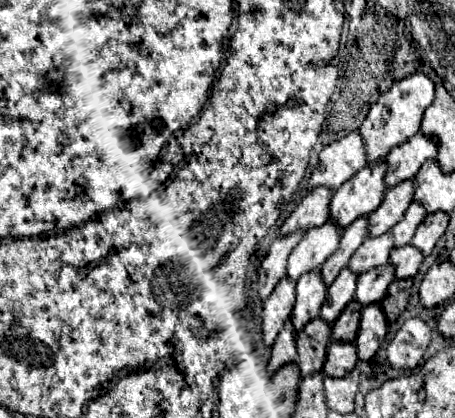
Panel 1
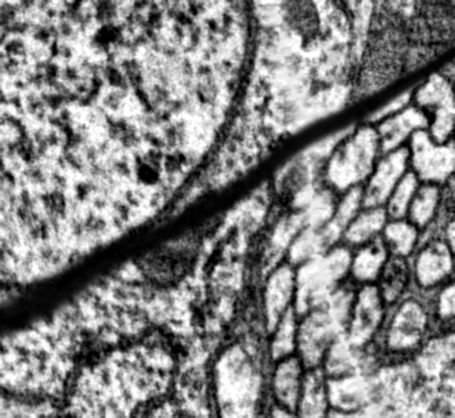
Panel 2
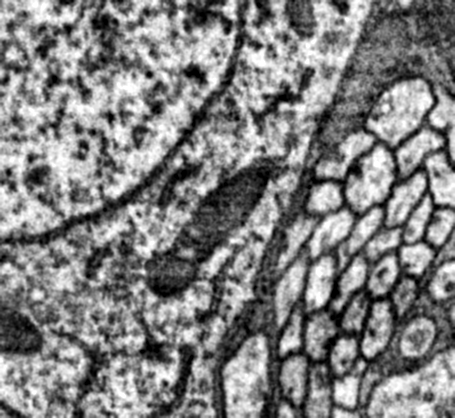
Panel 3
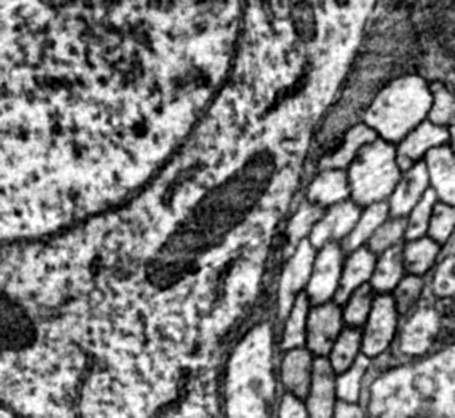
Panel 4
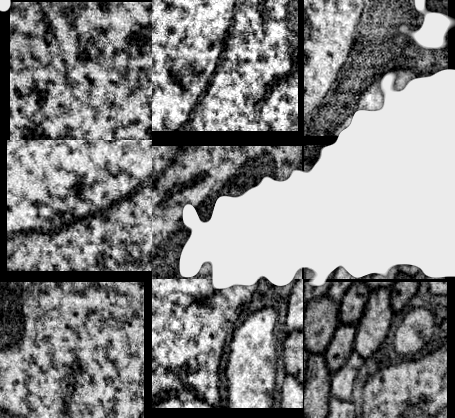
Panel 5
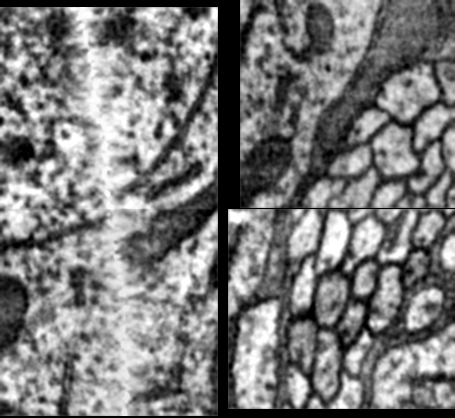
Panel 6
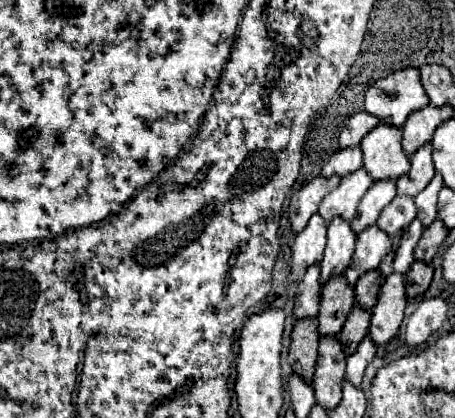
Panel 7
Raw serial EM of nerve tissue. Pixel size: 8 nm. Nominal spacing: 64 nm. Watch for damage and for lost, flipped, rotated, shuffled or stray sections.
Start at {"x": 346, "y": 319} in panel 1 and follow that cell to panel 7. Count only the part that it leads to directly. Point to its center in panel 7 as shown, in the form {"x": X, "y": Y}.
{"x": 367, "y": 290}

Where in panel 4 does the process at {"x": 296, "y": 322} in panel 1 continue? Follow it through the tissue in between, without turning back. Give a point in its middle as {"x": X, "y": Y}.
{"x": 321, "y": 288}

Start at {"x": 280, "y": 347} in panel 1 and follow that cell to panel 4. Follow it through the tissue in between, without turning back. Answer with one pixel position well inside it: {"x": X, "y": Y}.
{"x": 294, "y": 337}

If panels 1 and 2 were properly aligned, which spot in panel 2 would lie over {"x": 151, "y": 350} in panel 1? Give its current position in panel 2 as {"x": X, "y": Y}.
{"x": 140, "y": 331}

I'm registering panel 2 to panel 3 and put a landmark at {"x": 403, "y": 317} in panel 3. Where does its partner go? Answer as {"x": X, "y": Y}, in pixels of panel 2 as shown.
{"x": 395, "y": 298}

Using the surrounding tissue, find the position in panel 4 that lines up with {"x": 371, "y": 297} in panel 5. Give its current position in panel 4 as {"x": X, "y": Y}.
{"x": 379, "y": 294}

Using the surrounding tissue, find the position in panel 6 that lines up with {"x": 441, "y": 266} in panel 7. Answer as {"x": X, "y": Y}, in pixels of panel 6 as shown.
{"x": 441, "y": 250}

